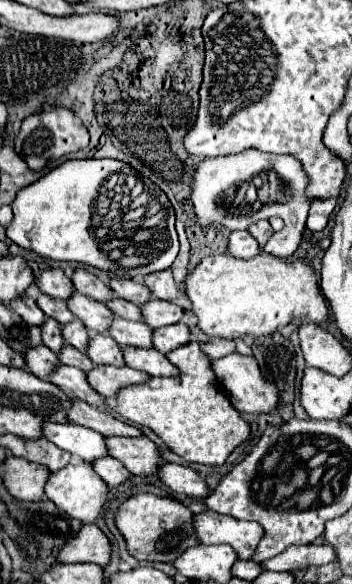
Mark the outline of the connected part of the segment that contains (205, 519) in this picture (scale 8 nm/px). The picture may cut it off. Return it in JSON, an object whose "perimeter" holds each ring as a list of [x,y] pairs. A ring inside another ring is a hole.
{"perimeter":[[[204,511],[194,519],[200,543],[204,545],[220,545],[228,543],[236,549],[240,559],[250,559],[256,553],[256,545],[260,537],[264,537],[264,529],[256,523],[238,521],[228,515],[220,515],[216,511]]]}

